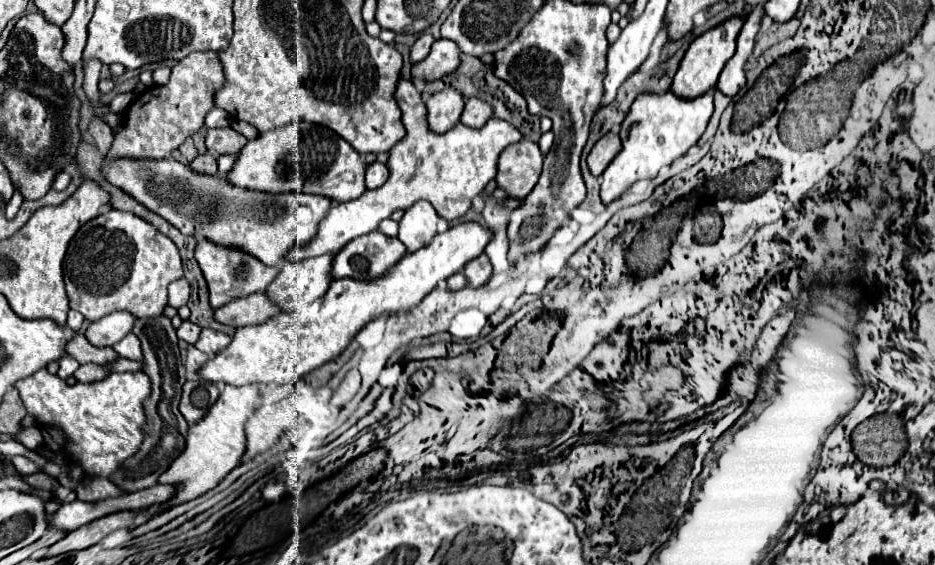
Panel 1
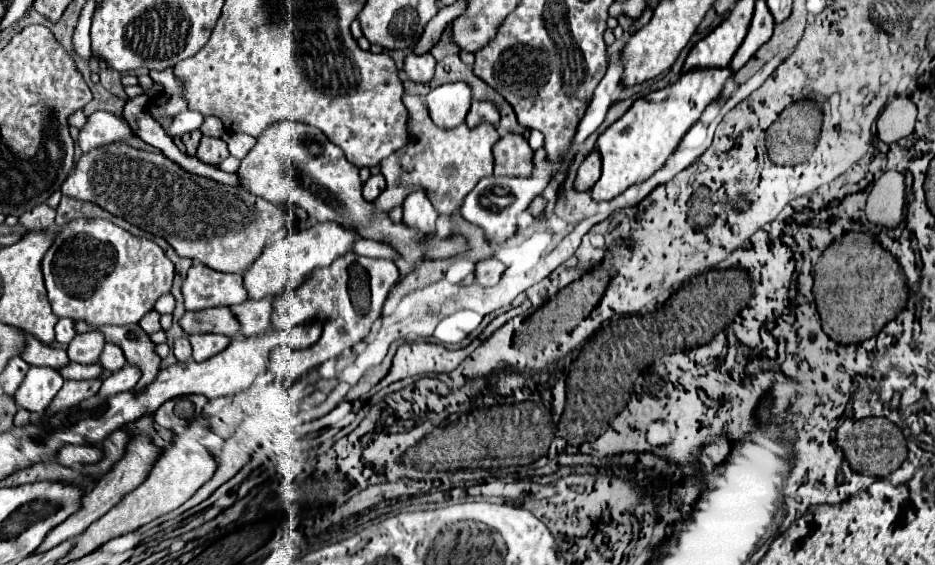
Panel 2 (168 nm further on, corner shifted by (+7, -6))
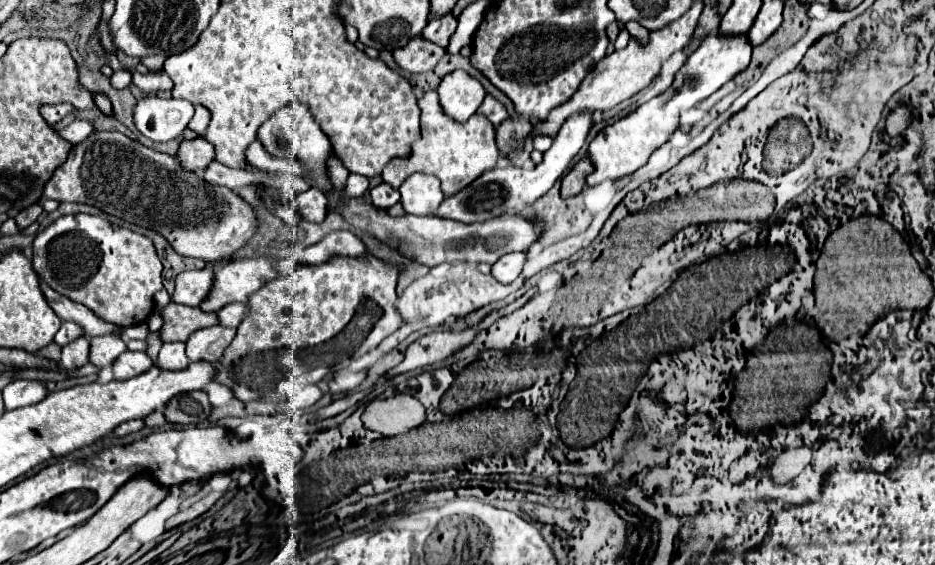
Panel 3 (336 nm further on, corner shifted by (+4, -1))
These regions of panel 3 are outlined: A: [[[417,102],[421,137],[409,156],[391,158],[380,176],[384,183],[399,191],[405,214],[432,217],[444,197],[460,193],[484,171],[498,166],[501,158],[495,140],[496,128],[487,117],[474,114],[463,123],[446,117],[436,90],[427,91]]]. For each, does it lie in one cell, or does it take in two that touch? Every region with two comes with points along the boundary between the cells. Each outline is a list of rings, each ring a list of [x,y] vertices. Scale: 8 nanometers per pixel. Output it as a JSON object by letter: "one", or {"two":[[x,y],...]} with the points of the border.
{"A":{"two":[[398,190],[413,172],[423,172],[431,174],[439,182],[440,191],[444,196]]}}

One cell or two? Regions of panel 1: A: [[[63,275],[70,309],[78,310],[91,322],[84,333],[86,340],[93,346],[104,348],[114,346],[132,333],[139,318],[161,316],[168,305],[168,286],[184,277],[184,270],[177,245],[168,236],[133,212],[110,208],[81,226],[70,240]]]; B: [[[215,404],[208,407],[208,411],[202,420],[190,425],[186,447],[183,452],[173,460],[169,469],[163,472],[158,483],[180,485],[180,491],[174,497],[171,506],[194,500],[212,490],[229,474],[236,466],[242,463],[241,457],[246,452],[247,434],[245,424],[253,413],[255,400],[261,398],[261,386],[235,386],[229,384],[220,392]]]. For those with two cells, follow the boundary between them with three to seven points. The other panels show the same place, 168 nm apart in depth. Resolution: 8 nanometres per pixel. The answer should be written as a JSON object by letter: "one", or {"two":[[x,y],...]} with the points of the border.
{"A":{"two":[[138,318],[130,311],[116,310],[91,322]]},"B":"one"}

